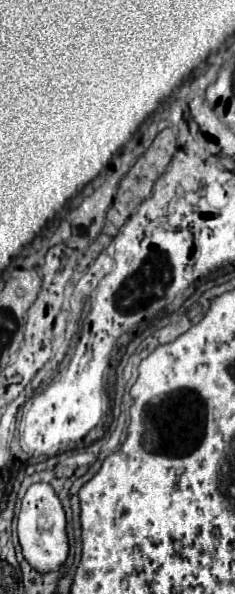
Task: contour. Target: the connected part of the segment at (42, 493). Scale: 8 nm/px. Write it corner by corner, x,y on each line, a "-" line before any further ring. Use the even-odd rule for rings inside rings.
34,483
28,487
18,513
18,541
20,541
24,559
38,573
58,571
66,563
70,553
68,535
66,535
66,513
52,485

